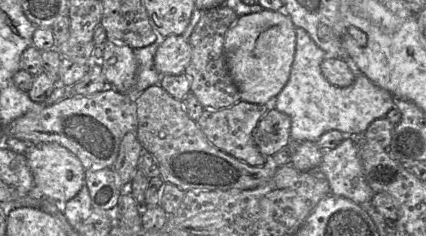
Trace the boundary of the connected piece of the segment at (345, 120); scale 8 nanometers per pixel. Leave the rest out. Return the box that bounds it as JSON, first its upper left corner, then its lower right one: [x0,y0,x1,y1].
[266,28,395,142]

